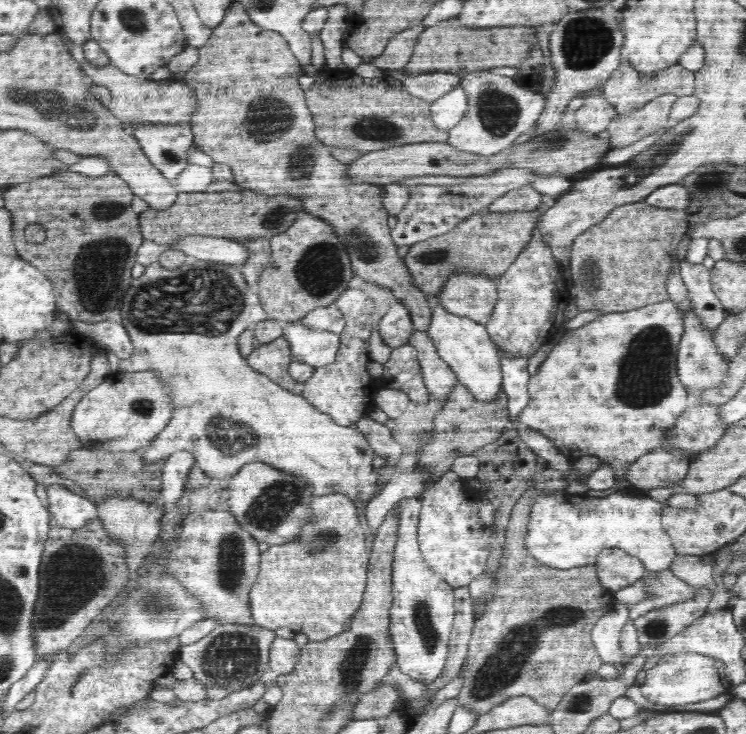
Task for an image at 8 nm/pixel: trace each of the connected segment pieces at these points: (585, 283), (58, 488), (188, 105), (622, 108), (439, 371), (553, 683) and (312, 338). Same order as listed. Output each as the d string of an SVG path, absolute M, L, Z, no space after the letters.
M641 201L612 210L603 222L576 236L569 266L579 312L596 308L602 315L626 312L668 299L666 280L678 260L678 245L688 233L688 218L686 211L655 208Z
M51 484L45 487L48 500L48 509L54 518L54 525L79 529L98 517L96 503L87 497L74 494L60 484Z
M87 61L80 64L80 69L93 80L94 85L105 86L111 92L108 109L126 126L134 121L183 125L190 123L192 113L196 110L196 95L183 83L182 79L177 82L172 81L170 84L161 84L161 82L150 81L148 78L128 76L112 64L95 67Z
M623 48L620 66L611 72L610 78L603 84L603 95L612 103L616 114L623 115L642 108L649 100L661 94L672 93L679 97L692 95L694 89L694 73L686 70L679 62L664 70L656 71L651 77L644 77L644 75L640 75L640 71L632 67L632 63L628 61L628 53Z
M414 329L409 343L417 350L417 359L429 394L434 395L443 405L458 383L454 371L440 358L436 345L427 332Z
M527 488L514 505L504 534L505 544L496 574L495 593L487 602L484 613L475 620L467 653L468 667L457 698L462 708L473 710L478 717L490 712L494 706L520 696L532 698L551 712L574 686L598 677L598 669L603 664L592 641L592 628L612 608L614 592L600 584L595 565L560 570L542 565L530 556L524 539L529 514L538 493L535 488Z
M302 321L286 323L286 327L283 328L283 337L290 344L293 360L300 360L304 363L308 363L316 369L336 360L341 343L339 335L326 330L310 329L310 327L306 327Z

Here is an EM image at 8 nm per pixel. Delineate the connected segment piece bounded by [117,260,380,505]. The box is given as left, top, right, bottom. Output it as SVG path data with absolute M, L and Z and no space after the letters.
M198 260L194 264L184 263L174 270L168 270L156 261L149 264L143 273L140 278L133 280L132 286L130 286L130 289L120 302L122 324L130 335L130 340L134 345L134 352L129 359L120 359L117 366L119 367L119 371L153 372L157 374L161 382L163 382L163 385L169 386L173 406L170 424L168 424L162 432L159 432L158 436L151 441L146 448L143 448L141 455L143 456L145 464L156 464L156 462L165 461L167 457L176 451L187 450L193 454L195 464L203 470L208 478L219 480L221 483L226 484L244 464L250 464L250 462L264 462L264 464L274 466L274 468L278 468L278 470L282 470L282 472L286 472L286 474L306 478L308 484L312 486L312 492L316 497L326 496L326 494L344 494L344 496L349 496L350 500L354 503L362 502L362 504L367 505L371 501L372 496L378 492L380 485L378 485L378 469L372 465L372 460L375 460L374 449L366 440L364 434L357 429L352 430L349 427L339 426L334 422L332 417L320 412L314 405L310 404L302 394L294 394L292 391L284 389L284 387L276 384L266 375L252 369L252 367L248 365L247 359L242 357L242 353L239 351L239 336L246 329L254 328L261 320L268 319L267 312L262 308L255 287L247 284L242 270L230 264Z

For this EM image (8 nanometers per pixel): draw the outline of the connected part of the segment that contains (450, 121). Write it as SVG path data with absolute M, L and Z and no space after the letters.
M458 86L438 98L430 105L432 122L442 132L451 131L458 121L467 113L467 96L465 90Z

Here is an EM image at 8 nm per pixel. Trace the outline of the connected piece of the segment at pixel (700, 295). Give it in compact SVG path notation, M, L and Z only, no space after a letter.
M682 259L680 275L688 290L691 308L701 323L714 332L729 315L711 288L711 272L702 263L692 264Z

